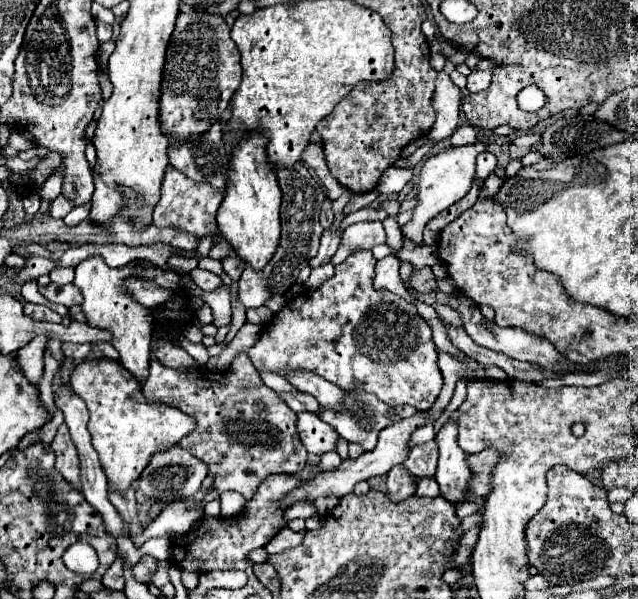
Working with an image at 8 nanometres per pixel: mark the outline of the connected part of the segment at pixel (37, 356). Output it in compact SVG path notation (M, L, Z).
M41 335L35 341L31 341L27 347L23 347L23 351L17 351L21 369L27 375L27 379L31 379L33 385L37 385L43 375L43 345L45 345L45 341L47 341L47 337Z

